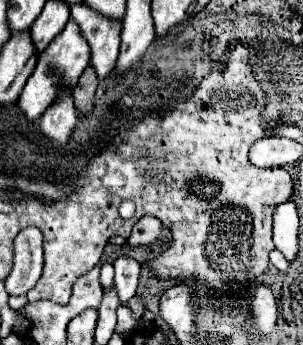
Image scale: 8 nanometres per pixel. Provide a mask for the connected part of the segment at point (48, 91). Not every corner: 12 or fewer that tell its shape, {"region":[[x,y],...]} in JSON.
{"region":[[69,20],[41,52],[17,106],[37,120],[73,88],[87,64],[89,44]]}

